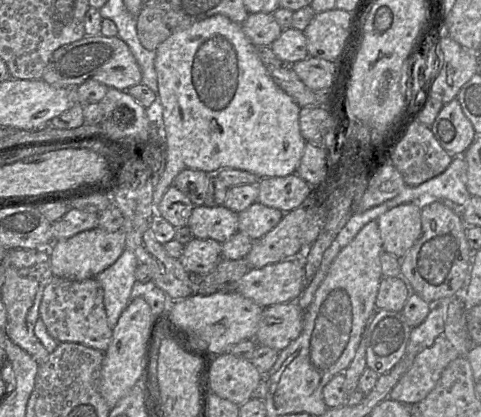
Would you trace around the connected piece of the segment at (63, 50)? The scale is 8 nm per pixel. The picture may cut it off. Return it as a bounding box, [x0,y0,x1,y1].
[42,36,142,91]

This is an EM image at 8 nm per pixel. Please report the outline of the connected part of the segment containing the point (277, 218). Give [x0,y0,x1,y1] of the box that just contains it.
[238,201,283,240]

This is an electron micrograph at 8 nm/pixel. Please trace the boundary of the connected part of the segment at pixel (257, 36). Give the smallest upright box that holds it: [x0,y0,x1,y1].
[241,13,283,46]

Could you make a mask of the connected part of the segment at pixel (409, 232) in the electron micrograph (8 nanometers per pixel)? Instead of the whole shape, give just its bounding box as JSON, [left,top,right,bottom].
[376,203,422,259]

